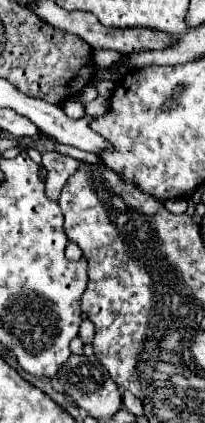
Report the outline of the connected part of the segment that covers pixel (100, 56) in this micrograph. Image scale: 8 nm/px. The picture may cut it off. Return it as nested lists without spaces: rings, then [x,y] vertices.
[[[94,50],[94,62],[98,64],[98,66],[102,66],[102,68],[108,68],[112,62],[116,62],[116,60],[120,60],[122,58],[122,54],[118,54],[118,52],[112,52],[112,50]]]

